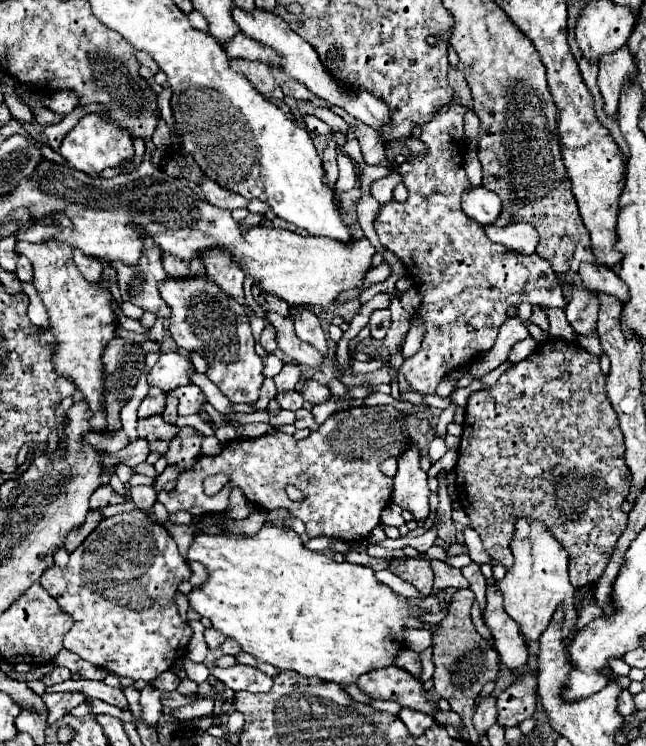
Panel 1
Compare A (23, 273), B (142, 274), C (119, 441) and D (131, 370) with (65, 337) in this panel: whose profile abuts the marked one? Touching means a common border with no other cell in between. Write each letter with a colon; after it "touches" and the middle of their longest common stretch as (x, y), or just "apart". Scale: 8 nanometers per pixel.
A: touches (30, 264)
B: touches (116, 271)
C: touches (100, 433)
D: touches (104, 384)

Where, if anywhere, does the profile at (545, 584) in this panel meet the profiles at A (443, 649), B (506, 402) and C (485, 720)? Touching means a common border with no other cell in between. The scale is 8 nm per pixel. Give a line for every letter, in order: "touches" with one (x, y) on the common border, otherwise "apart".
A: apart
B: touches (552, 536)
C: apart

